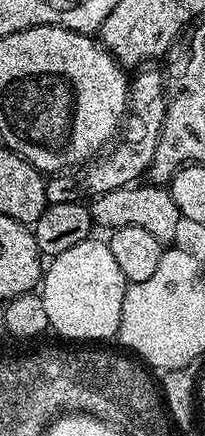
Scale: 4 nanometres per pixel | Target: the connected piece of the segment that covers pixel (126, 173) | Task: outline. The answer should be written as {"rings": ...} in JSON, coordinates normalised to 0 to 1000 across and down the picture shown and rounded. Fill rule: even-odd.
{"rings":[[[702,154],[678,161],[668,177],[649,174],[634,186],[634,259],[639,266],[702,268],[702,298],[668,314],[644,314],[629,323],[605,323],[590,333],[551,330],[541,335],[546,353],[532,360],[493,358],[483,365],[454,365],[405,383],[366,390],[351,401],[273,401],[224,422],[224,447],[239,463],[327,461],[341,447],[376,433],[390,443],[449,443],[483,447],[517,438],[585,433],[605,424],[639,424],[678,417],[683,406],[727,394],[751,365],[751,346],[780,326],[780,303],[800,289],[800,264],[820,243],[810,220],[810,177],[795,165],[780,167],[761,154]]]}

